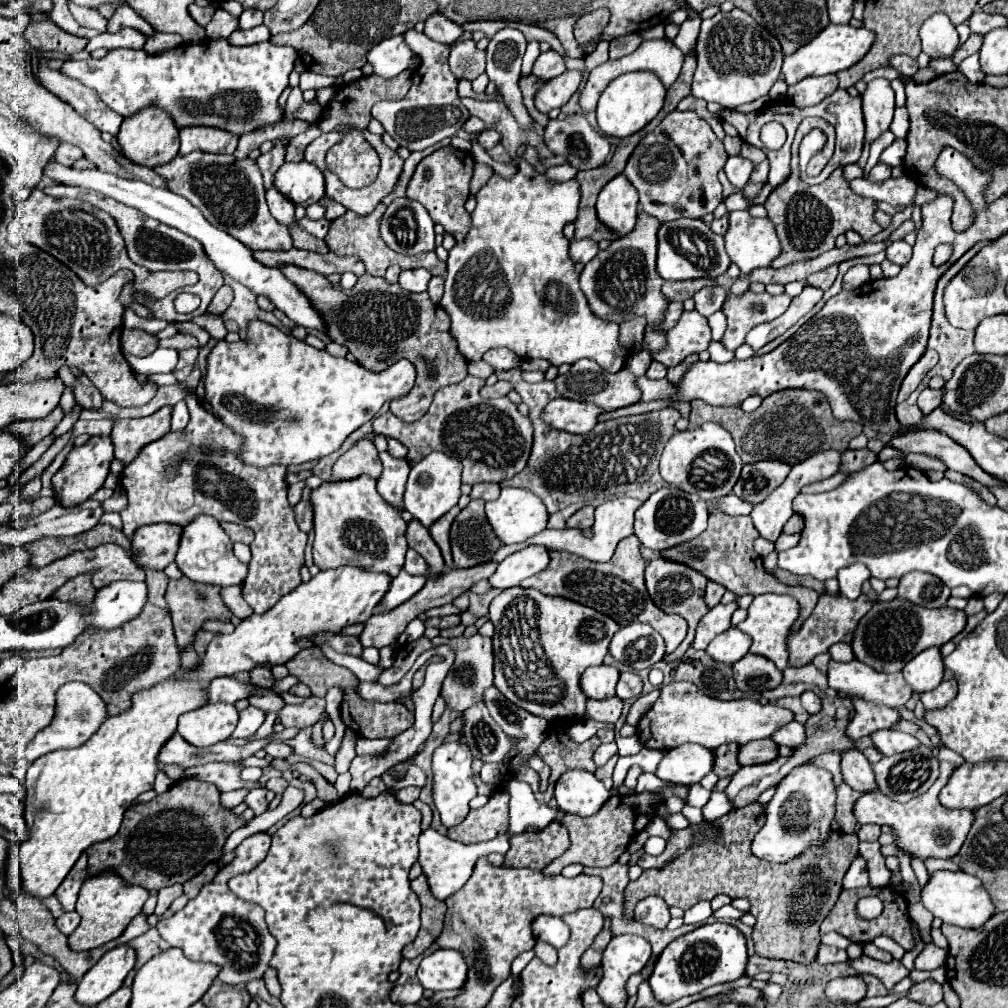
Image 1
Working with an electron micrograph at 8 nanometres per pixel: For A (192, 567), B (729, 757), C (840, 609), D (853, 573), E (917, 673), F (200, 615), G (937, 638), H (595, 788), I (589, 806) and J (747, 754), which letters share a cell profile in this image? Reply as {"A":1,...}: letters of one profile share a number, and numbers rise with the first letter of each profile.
{"A":1,"B":2,"C":3,"D":4,"E":5,"F":6,"G":7,"H":8,"I":8,"J":9}

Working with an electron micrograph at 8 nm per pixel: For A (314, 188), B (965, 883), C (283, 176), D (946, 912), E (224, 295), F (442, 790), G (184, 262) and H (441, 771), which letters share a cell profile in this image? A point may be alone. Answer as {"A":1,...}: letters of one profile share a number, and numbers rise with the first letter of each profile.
{"A":1,"B":2,"C":1,"D":2,"E":3,"F":4,"G":5,"H":4}

